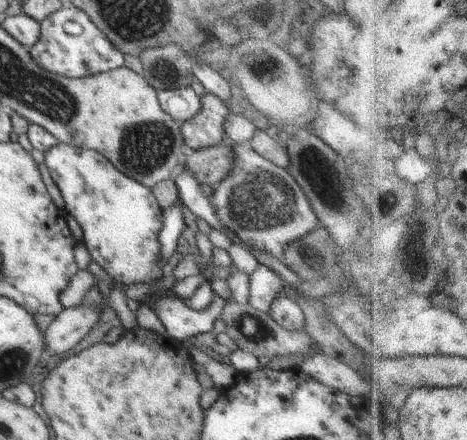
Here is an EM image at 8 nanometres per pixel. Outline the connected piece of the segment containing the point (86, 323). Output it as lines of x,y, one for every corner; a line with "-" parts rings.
82,305
62,310
43,333
44,359
75,348
89,334
91,322
93,322
91,310
87,310

